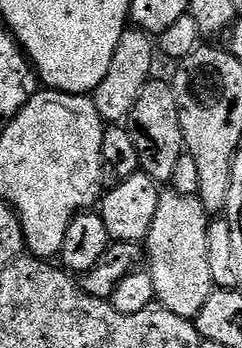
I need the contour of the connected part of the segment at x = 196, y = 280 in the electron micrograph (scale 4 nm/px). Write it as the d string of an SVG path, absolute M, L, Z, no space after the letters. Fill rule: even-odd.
M171 190L161 191L158 198L158 214L154 214L154 226L146 241L146 270L154 278L155 303L178 314L178 318L195 321L198 310L206 306L206 298L210 298L214 291L210 278L209 223L210 213L205 210L199 196L187 196Z

